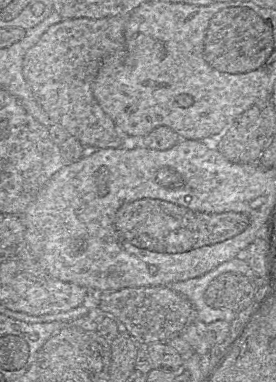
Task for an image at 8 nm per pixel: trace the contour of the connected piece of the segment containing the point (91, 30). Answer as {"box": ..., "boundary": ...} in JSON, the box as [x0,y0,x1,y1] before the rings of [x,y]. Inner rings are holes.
{"box":[23,16,127,148],"boundary":[[[127,16],[63,19],[51,26],[23,59],[23,75],[36,101],[53,120],[86,148],[119,148],[126,136],[93,95],[93,83],[104,60],[125,47]]]}

